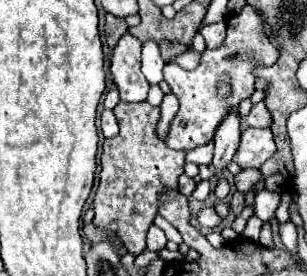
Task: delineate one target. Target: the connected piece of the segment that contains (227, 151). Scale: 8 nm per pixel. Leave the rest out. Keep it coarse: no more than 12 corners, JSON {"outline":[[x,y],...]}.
{"outline":[[229,112],[215,132],[213,166],[221,174],[239,148],[239,116]]}

